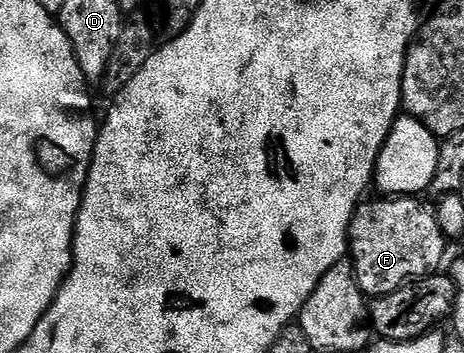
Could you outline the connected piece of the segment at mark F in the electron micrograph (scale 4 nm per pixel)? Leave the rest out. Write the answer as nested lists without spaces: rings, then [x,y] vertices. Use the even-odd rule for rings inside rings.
[[[409,195],[377,198],[367,198],[354,210],[348,240],[348,255],[354,264],[354,276],[362,294],[367,297],[387,295],[415,279],[435,274],[441,268],[438,266],[448,246],[433,206],[425,207],[421,198]]]

